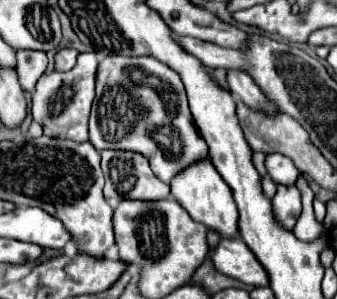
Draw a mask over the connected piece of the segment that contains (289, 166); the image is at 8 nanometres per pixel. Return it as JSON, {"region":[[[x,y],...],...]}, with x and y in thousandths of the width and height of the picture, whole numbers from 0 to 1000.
{"region":[[[798,515],[792,535],[786,535],[786,555],[792,555],[792,575],[804,582],[816,615],[875,622],[881,595],[893,589],[893,575],[869,548],[869,535],[840,522],[840,515]]]}

